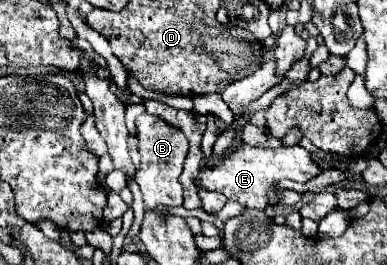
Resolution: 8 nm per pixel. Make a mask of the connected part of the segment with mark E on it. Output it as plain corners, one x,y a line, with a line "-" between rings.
237,145
227,157
223,157
217,165
207,165
201,167
201,171
195,177
195,185
207,191
219,191
227,199
237,201
245,207
255,207
263,209
267,205
267,189
281,181
281,179
291,179
297,183
305,183
311,177
321,173
321,169
311,161
309,151
305,151
299,145
293,147
279,147
279,149
259,149
251,145

